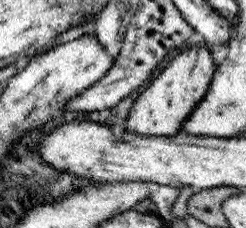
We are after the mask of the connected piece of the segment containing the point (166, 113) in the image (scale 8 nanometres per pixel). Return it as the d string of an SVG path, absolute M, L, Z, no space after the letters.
M184 46L151 84L143 92L136 94L134 105L126 117L126 130L155 137L180 135L183 122L205 97L216 67L209 49L203 46Z

